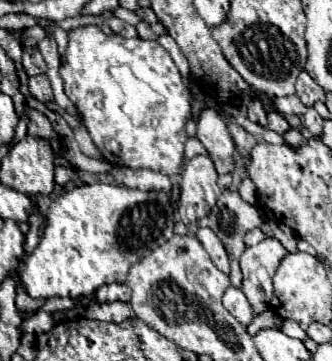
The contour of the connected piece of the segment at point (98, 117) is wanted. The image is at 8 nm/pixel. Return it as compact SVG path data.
M83 26L69 32L67 62L61 66L65 94L77 106L81 122L87 126L95 146L113 166L147 168L177 178L183 164L183 144L187 140L185 124L191 116L191 94L185 88L171 56L153 40L105 36L99 26Z

